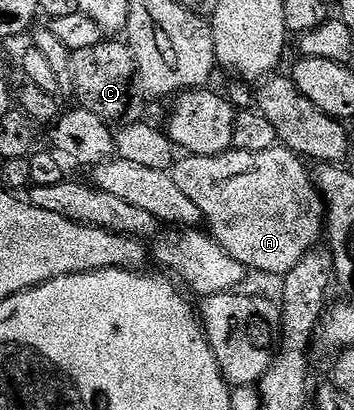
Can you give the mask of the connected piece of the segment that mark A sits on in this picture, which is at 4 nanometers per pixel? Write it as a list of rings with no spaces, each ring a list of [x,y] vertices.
[[[280,145],[271,149],[263,149],[263,153],[243,153],[242,151],[234,151],[232,149],[225,151],[222,155],[191,155],[186,154],[184,157],[178,158],[173,164],[171,174],[175,185],[179,185],[179,190],[184,196],[189,197],[195,203],[195,209],[199,209],[204,226],[207,228],[208,234],[213,236],[213,240],[223,248],[227,253],[231,253],[231,257],[235,257],[235,261],[239,261],[246,269],[253,267],[257,271],[266,271],[269,275],[277,275],[283,277],[291,269],[295,269],[295,265],[299,265],[299,261],[303,258],[311,248],[318,246],[320,237],[323,235],[323,224],[326,222],[327,216],[323,206],[323,200],[315,186],[314,180],[305,172],[306,164],[302,162],[293,152],[288,151],[286,147]]]

